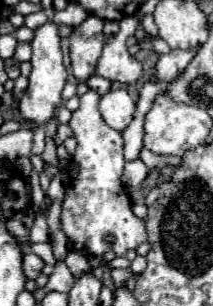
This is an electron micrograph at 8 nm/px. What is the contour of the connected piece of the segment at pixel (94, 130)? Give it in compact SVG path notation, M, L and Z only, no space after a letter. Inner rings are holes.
M89 90L85 96L81 96L81 106L73 112L69 122L75 138L79 140L79 150L71 162L79 166L81 172L69 182L61 210L63 232L69 238L71 248L87 258L101 256L107 250L113 250L117 256L125 256L128 251L135 250L141 242L147 240L145 220L131 212L131 198L121 182L125 164L123 136L103 122L99 114L99 100L101 96L95 90ZM107 234L115 236L113 244L105 242Z

